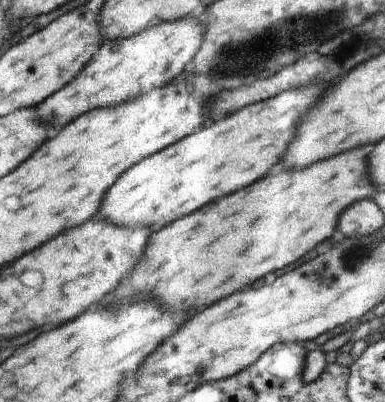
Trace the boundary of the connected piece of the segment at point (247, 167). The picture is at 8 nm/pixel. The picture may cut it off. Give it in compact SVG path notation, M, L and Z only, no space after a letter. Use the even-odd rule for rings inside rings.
M316 86L298 88L290 92L281 92L265 101L245 106L236 111L236 114L229 114L222 120L200 126L182 140L137 162L123 172L116 180L116 184L109 188L110 196L104 197L104 204L101 204L98 217L114 225L154 231L182 216L188 216L188 212L192 213L204 208L206 204L212 204L214 198L222 198L236 190L248 188L252 182L266 176L276 162L280 162L291 140L295 138L299 122L304 115L307 115L308 106L312 106L316 100L318 100Z

